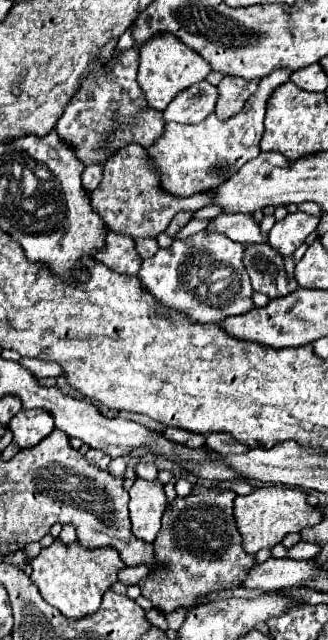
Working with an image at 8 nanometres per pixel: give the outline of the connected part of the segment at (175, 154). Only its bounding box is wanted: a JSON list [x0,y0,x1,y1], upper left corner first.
[147,69,291,197]

